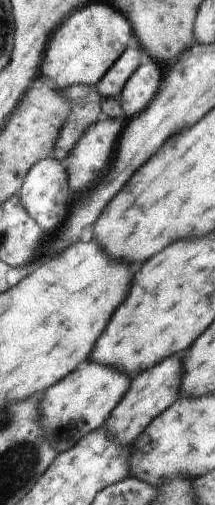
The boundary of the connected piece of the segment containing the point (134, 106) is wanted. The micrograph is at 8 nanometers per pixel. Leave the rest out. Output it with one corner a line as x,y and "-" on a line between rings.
152,59
140,64
138,70
128,79
127,86
118,98
120,100
125,120
136,118
154,101
156,91
159,91
160,71

